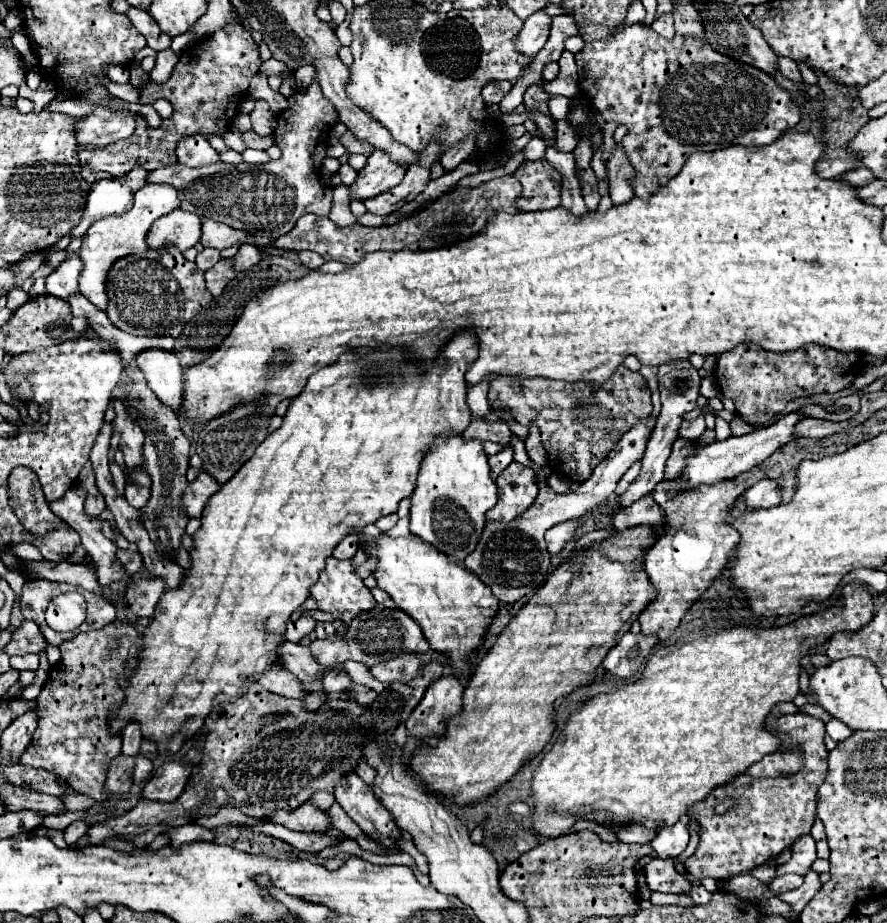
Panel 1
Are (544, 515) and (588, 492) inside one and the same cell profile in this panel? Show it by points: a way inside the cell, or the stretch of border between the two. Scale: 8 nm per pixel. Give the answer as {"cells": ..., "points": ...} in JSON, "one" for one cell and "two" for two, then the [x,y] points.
{"cells":"one","points":[[566,503]]}

